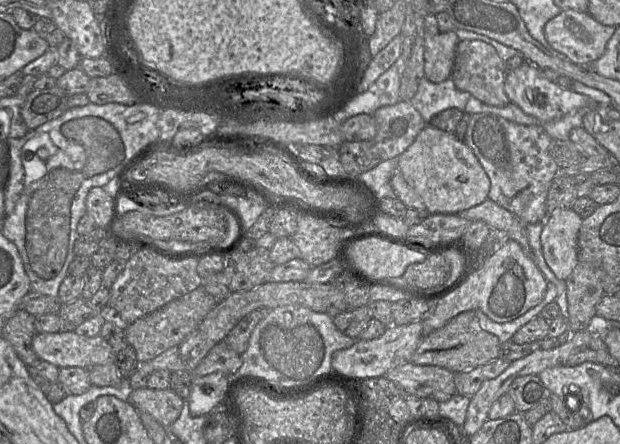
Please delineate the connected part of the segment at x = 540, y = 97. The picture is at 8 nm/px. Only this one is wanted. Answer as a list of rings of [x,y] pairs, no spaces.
[[[525,61],[516,69],[506,73],[504,92],[510,102],[516,104],[526,114],[536,117],[542,123],[558,120],[573,110],[594,105],[586,95],[571,89],[564,89],[556,82],[542,77],[539,68],[529,61]]]

